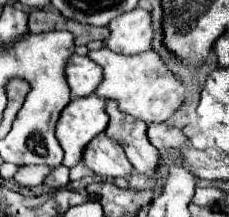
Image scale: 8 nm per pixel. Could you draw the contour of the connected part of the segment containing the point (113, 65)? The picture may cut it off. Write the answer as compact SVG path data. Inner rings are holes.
M100 48L96 52L88 52L88 58L94 60L104 70L104 78L98 84L94 94L100 96L102 100L116 100L118 108L122 112L126 112L138 120L144 120L146 124L166 122L188 97L182 82L164 68L160 56L152 50L140 52L134 56L124 56L124 54L112 52L108 48Z

